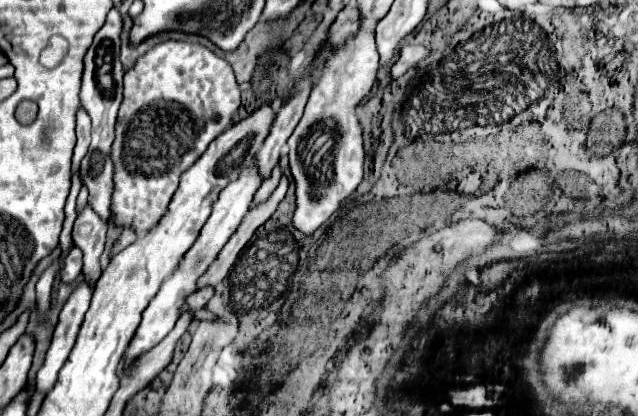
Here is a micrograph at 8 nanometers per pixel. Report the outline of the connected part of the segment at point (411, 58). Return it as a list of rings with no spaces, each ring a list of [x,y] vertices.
[[[402,42],[400,44],[400,54],[398,54],[398,60],[392,64],[392,70],[390,70],[390,78],[396,80],[400,78],[406,70],[410,70],[412,66],[416,66],[420,60],[424,60],[428,56],[426,48],[424,46],[418,46],[418,44],[410,44],[410,42]]]

